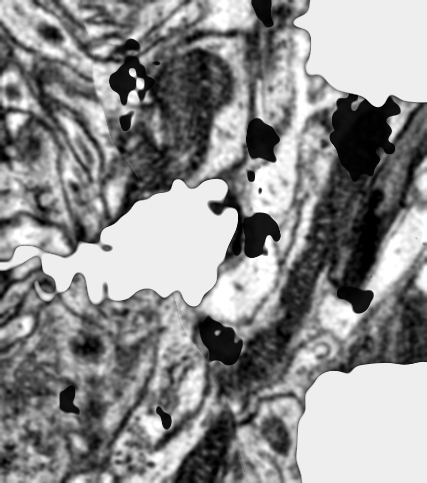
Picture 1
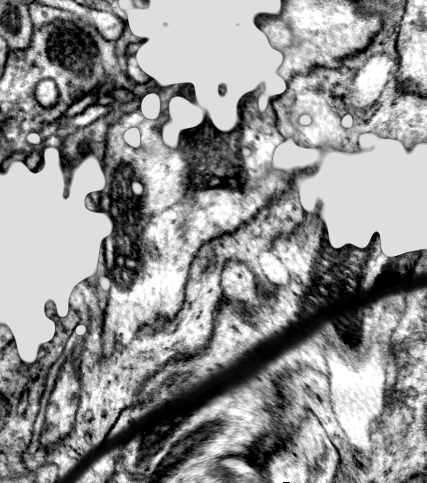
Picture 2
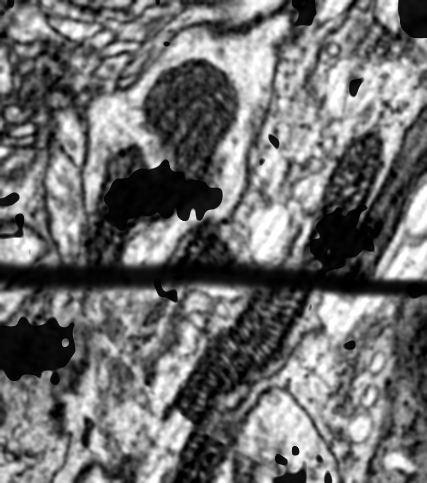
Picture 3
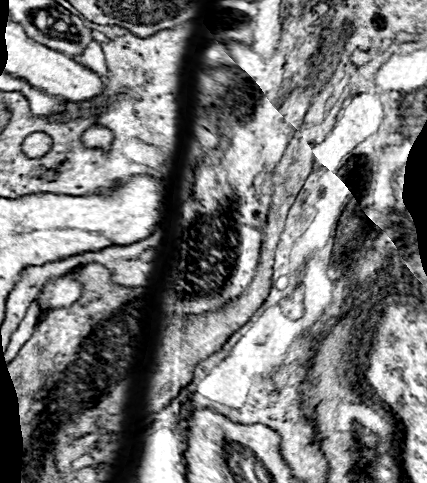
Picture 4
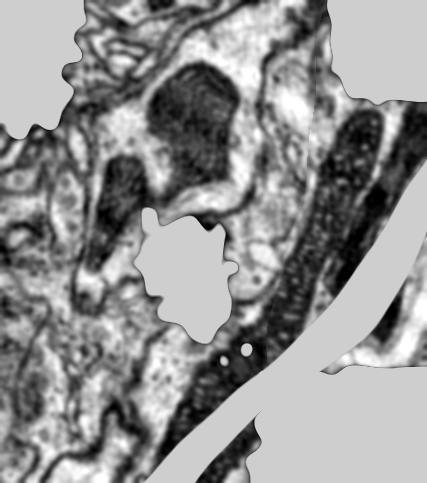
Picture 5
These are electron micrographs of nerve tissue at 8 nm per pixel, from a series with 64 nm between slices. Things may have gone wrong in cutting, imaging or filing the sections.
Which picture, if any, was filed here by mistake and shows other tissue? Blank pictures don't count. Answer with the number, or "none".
none

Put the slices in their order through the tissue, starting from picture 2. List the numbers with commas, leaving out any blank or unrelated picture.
2, 5, 3, 1, 4

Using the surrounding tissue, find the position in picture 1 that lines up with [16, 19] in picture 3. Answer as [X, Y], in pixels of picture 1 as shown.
[34, 33]

